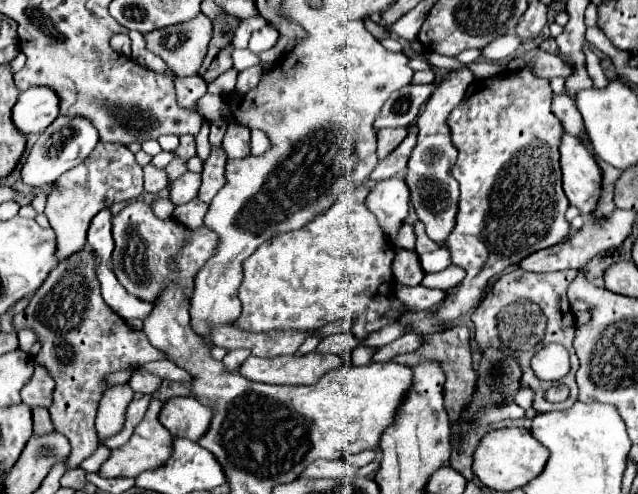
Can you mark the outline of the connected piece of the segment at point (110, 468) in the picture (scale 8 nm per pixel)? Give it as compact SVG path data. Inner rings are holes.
M152 398L150 404L148 404L148 410L142 418L142 422L136 426L132 438L128 440L128 444L116 448L110 452L110 458L100 466L98 474L102 478L120 478L120 476L132 476L136 478L140 472L144 470L150 470L150 468L158 468L162 466L168 456L170 456L170 444L172 444L172 436L170 432L166 432L166 428L158 422L158 412L162 408L162 400L156 400Z

